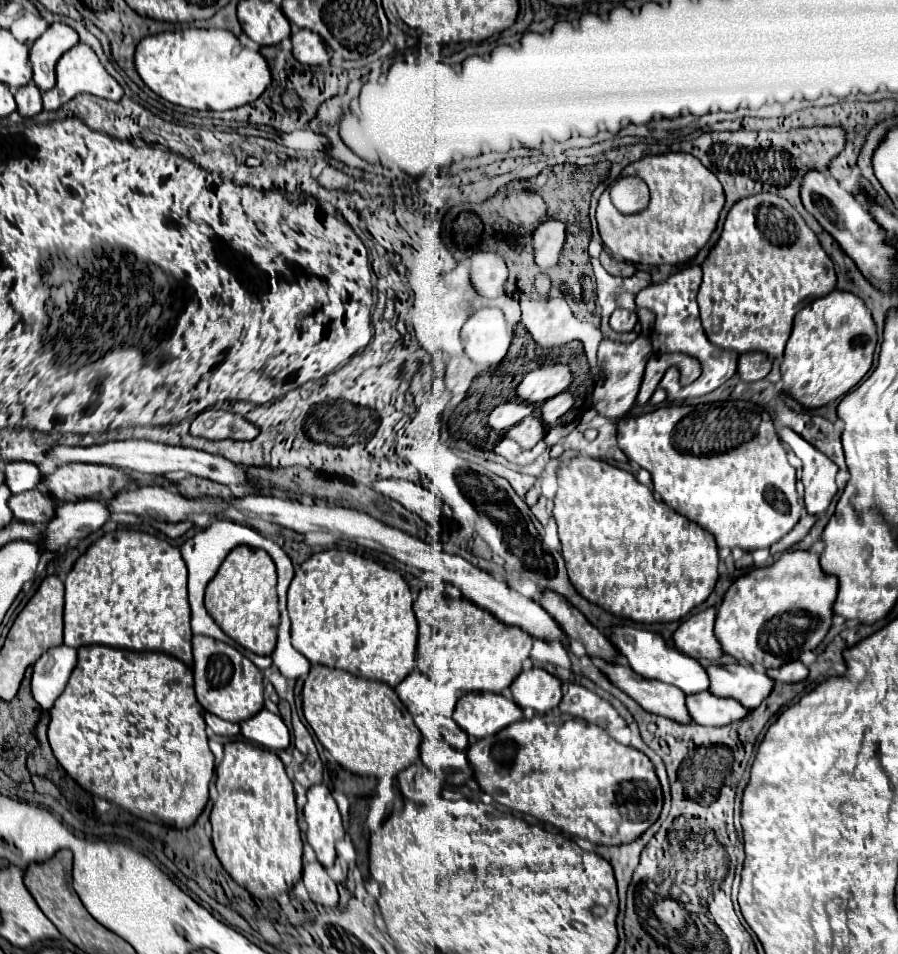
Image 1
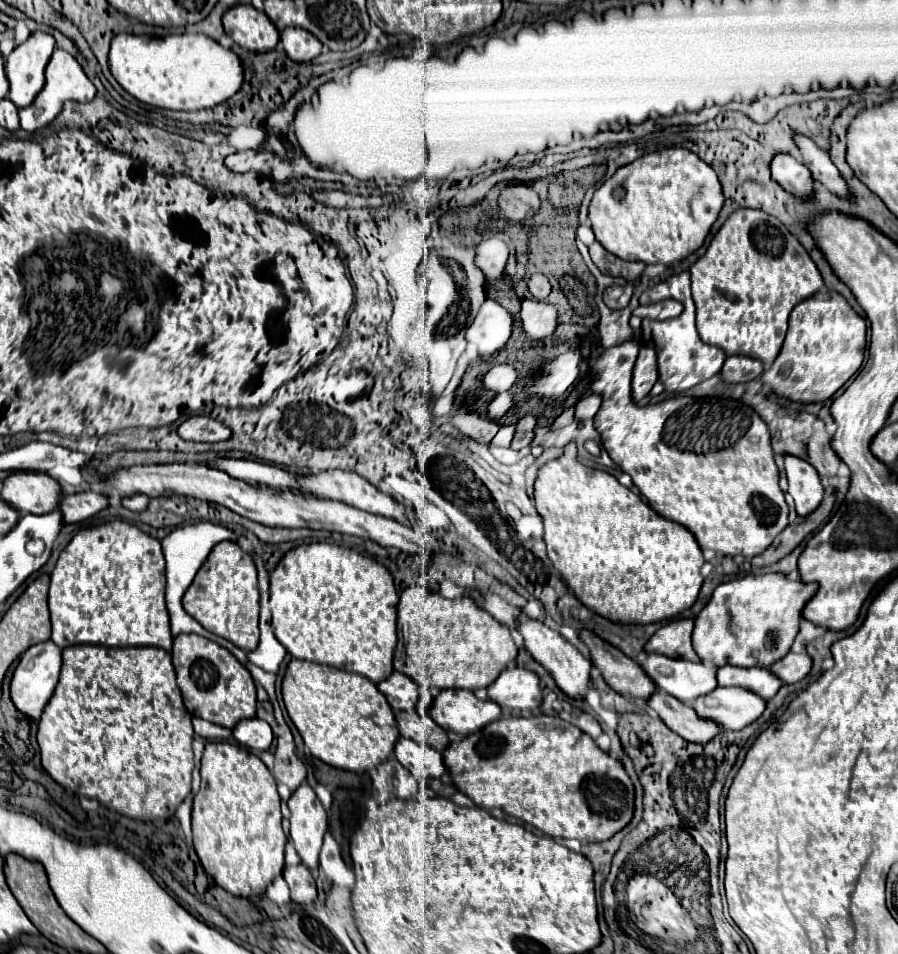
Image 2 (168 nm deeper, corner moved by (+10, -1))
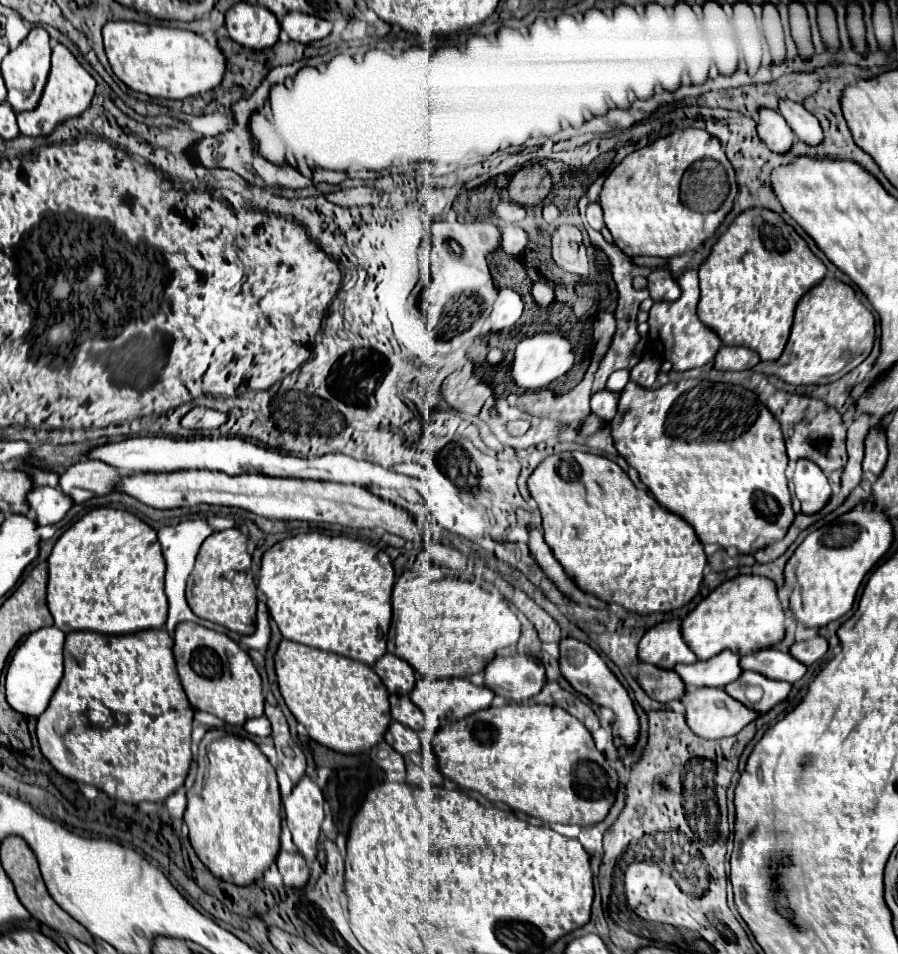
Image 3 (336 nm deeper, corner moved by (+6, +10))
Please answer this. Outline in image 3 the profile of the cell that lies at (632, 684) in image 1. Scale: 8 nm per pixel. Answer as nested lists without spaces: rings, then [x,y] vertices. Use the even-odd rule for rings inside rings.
[[[688,686],[684,696],[680,698],[680,702],[686,708],[686,724],[700,738],[724,738],[724,736],[738,734],[748,722],[752,722],[760,716],[754,710],[748,710],[742,702],[736,702],[734,698],[724,694],[722,688],[694,688],[694,686]]]

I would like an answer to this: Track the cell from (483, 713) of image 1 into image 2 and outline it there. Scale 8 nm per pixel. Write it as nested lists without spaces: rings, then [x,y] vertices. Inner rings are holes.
[[[444,689],[430,707],[430,717],[446,731],[470,735],[500,717],[500,707],[486,699],[478,699],[466,689]]]

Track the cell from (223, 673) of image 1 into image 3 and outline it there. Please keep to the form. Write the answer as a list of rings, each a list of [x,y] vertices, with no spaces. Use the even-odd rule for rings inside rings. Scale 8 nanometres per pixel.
[[[194,622],[176,626],[174,656],[178,656],[178,674],[192,708],[216,714],[226,724],[244,724],[264,714],[264,696],[260,674],[248,656],[226,634],[208,630]]]

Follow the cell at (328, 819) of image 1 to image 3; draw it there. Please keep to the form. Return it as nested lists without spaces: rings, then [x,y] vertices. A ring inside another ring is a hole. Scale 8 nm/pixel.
[[[304,776],[292,794],[284,800],[286,822],[292,832],[292,840],[308,864],[316,860],[320,824],[324,820],[324,794],[322,790]]]

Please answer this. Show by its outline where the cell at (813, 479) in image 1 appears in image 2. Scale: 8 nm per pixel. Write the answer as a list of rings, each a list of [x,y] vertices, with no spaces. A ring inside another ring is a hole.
[[[784,455],[784,467],[788,477],[788,493],[796,503],[798,515],[804,517],[822,503],[824,487],[820,483],[816,469],[808,461],[800,457]]]

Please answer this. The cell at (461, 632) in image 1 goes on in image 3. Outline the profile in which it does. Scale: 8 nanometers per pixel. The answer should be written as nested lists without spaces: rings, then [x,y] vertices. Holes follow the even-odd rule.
[[[404,572],[392,590],[392,608],[394,608],[394,642],[396,656],[406,660],[416,672],[432,678],[468,678],[476,672],[482,672],[488,662],[496,656],[500,648],[506,648],[520,638],[520,622],[508,602],[500,594],[490,594],[484,588],[466,582],[466,580],[430,580],[420,572]]]

